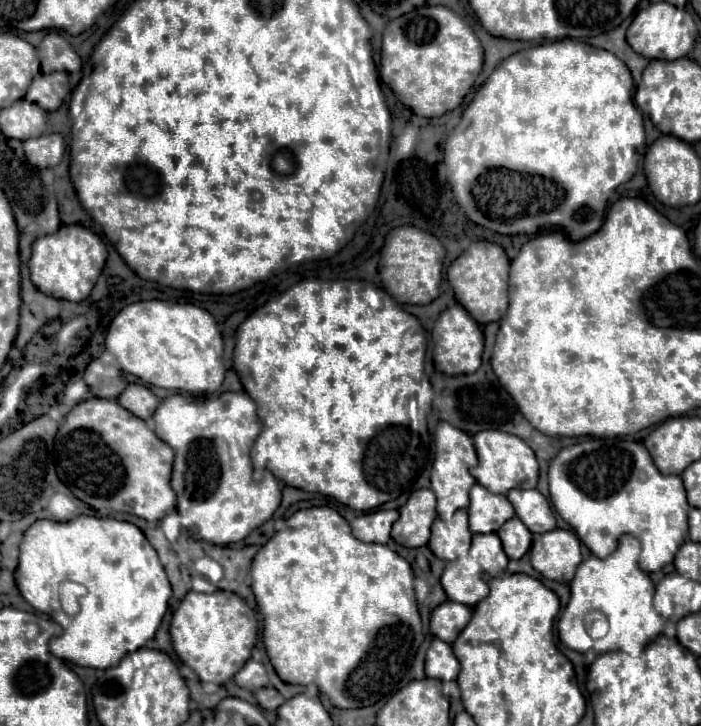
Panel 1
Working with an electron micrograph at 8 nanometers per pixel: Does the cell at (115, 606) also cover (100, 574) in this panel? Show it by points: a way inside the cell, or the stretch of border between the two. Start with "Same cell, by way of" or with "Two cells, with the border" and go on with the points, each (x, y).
Same cell, by way of (112, 589)

